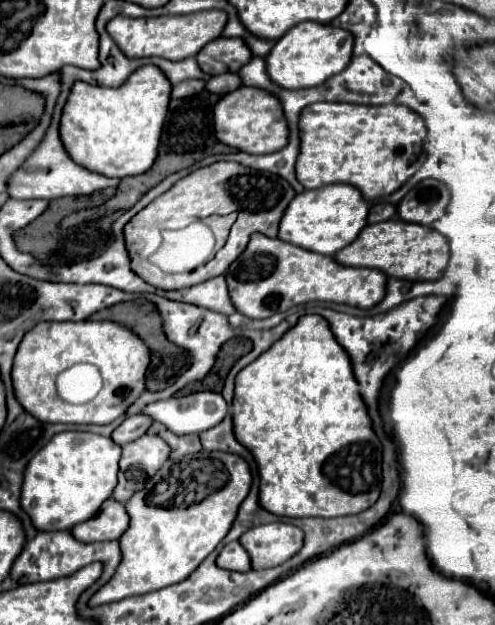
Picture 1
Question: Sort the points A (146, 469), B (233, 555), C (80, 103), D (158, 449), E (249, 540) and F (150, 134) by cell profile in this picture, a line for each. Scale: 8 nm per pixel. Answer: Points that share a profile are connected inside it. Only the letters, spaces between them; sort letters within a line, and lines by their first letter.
A D
B
C F
E

